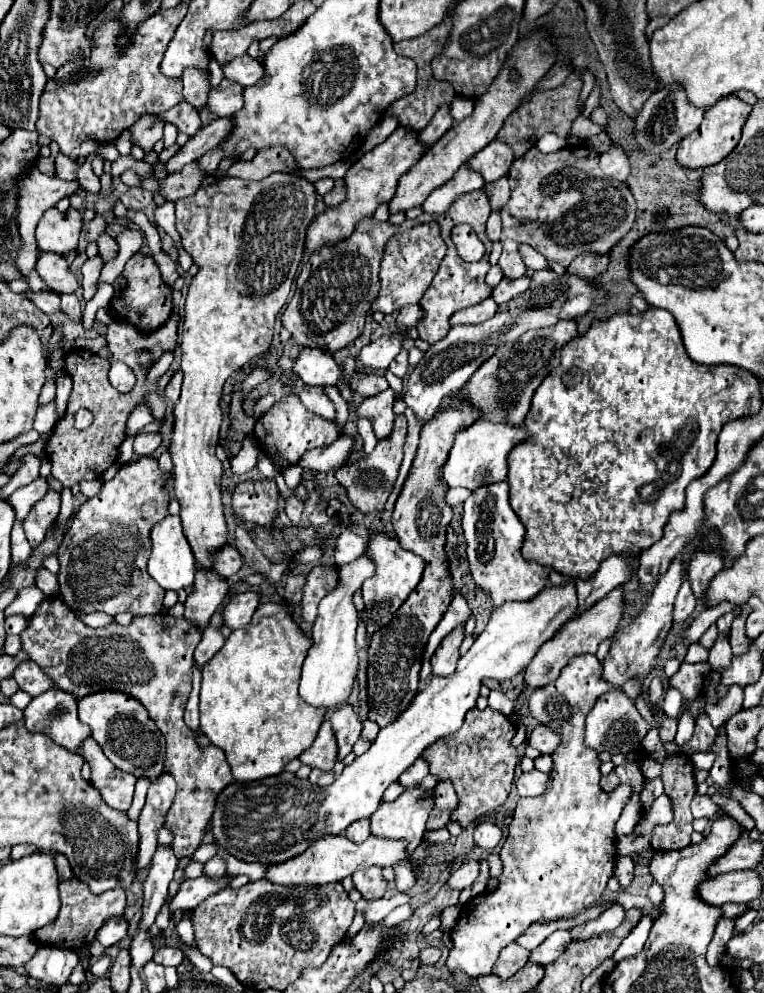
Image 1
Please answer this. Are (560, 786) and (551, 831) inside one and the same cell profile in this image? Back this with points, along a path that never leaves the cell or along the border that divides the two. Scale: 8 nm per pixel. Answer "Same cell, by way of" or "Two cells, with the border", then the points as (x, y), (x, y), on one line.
Same cell, by way of (545, 808)

